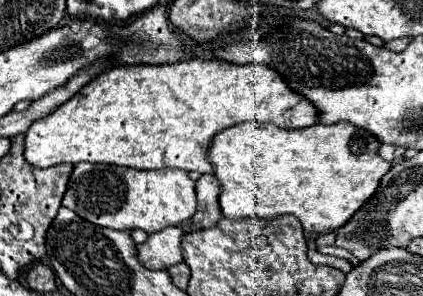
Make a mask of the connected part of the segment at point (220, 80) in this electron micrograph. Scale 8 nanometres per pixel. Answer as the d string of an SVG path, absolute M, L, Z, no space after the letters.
M179 62L177 66L119 66L95 76L71 100L51 114L35 120L25 132L25 160L37 168L79 162L105 162L141 170L181 168L201 174L213 172L207 160L211 138L233 124L247 120L271 122L279 128L305 128L317 122L317 110L267 66L233 66L231 62Z

